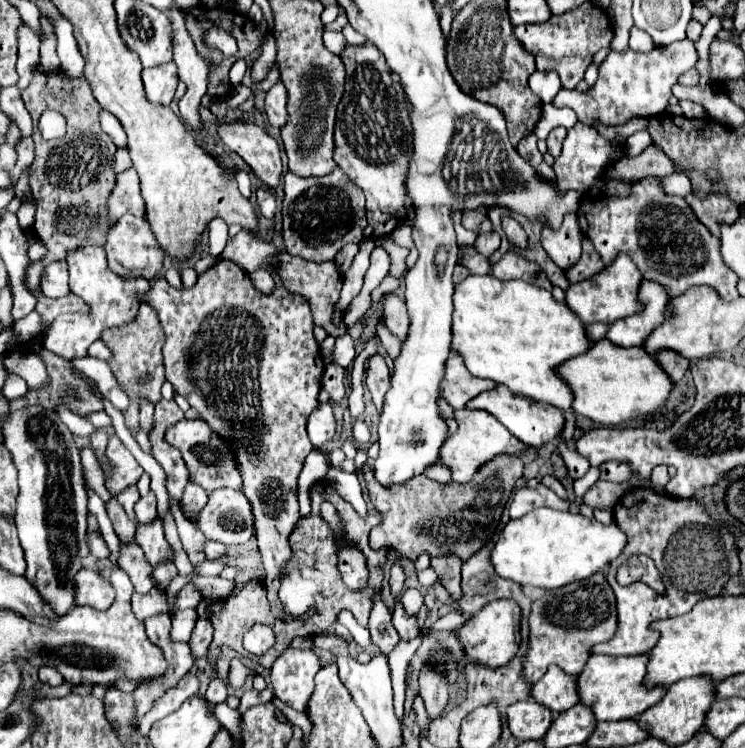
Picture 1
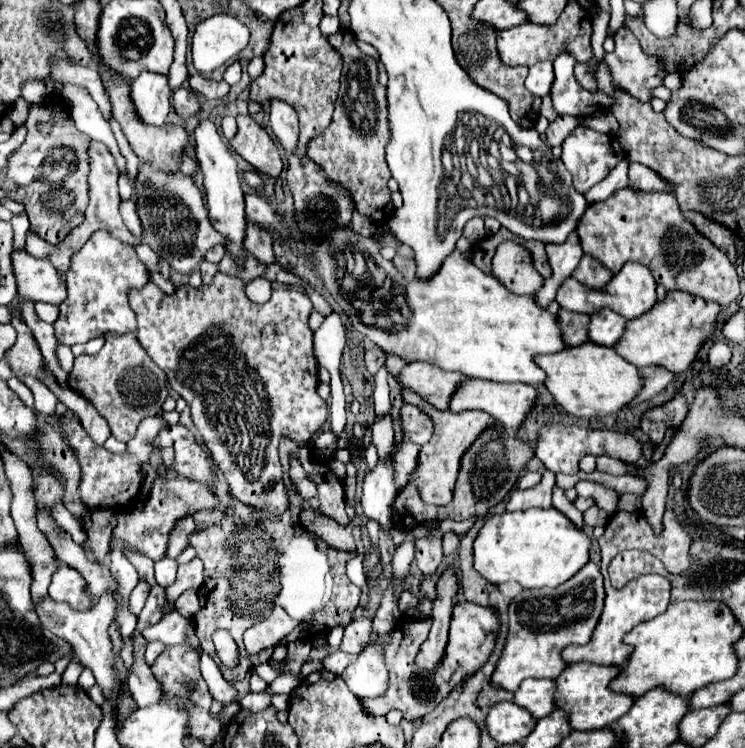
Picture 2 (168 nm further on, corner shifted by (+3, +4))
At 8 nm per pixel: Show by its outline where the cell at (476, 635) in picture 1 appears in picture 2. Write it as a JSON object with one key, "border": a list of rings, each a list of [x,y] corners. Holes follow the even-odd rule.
{"border":[[[457,602],[453,608],[445,656],[439,662],[439,668],[435,668],[435,672],[423,672],[415,664],[419,646],[425,640],[429,630],[431,630],[431,618],[427,618],[423,622],[405,618],[405,620],[401,620],[401,626],[395,628],[387,636],[385,648],[383,648],[383,658],[385,658],[385,666],[389,670],[389,686],[383,692],[383,696],[377,696],[371,700],[361,700],[365,712],[371,712],[371,716],[383,716],[389,710],[399,710],[403,714],[403,718],[409,722],[431,714],[441,704],[441,700],[449,696],[449,692],[457,684],[461,684],[467,676],[477,672],[487,662],[487,658],[495,646],[499,618],[493,608],[479,608],[477,604],[471,604],[471,602]]]}

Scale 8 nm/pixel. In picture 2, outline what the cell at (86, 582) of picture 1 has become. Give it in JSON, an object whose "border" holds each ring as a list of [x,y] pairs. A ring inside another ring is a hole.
{"border":[[[61,566],[55,576],[51,578],[51,584],[49,584],[49,596],[55,600],[55,602],[67,602],[71,604],[71,608],[75,610],[89,610],[91,606],[91,600],[85,596],[83,588],[85,588],[85,580],[83,576],[69,568],[69,566]]]}

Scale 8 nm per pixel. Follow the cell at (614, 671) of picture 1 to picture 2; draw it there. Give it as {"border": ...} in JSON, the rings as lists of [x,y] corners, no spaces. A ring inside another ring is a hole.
{"border":[[[579,662],[579,664],[567,666],[555,678],[555,708],[567,712],[567,718],[573,730],[591,732],[591,730],[611,726],[615,720],[619,720],[619,716],[623,716],[631,708],[633,698],[607,690],[609,682],[617,674],[619,674],[619,668],[613,668],[613,666],[597,666],[589,662]]]}

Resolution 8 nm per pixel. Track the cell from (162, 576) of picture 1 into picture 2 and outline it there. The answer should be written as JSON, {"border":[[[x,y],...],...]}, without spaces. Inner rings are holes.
{"border":[[[157,476],[151,486],[151,500],[145,502],[143,510],[127,510],[119,514],[119,522],[113,528],[111,536],[111,550],[117,548],[135,548],[137,552],[147,554],[151,560],[161,560],[167,550],[169,532],[173,530],[175,522],[187,514],[197,510],[207,510],[217,506],[217,496],[201,482],[193,482],[187,478],[161,478]]]}

